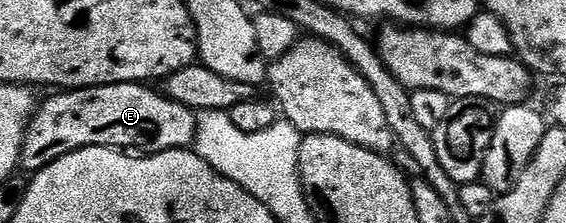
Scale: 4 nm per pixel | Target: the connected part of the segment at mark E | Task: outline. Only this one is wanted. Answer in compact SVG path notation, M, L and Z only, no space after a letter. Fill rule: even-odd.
M112 83L111 85L103 85L102 87L78 87L76 89L65 89L60 93L53 93L49 100L42 102L34 111L32 119L29 121L29 127L25 130L25 143L21 147L20 166L26 167L29 173L42 171L47 165L51 165L51 161L55 161L59 157L63 157L67 153L75 153L84 147L111 147L114 149L137 149L133 147L142 147L142 152L156 153L159 151L184 151L194 146L197 137L197 112L189 107L179 105L174 99L162 93L160 90L152 91L152 86L144 83Z

